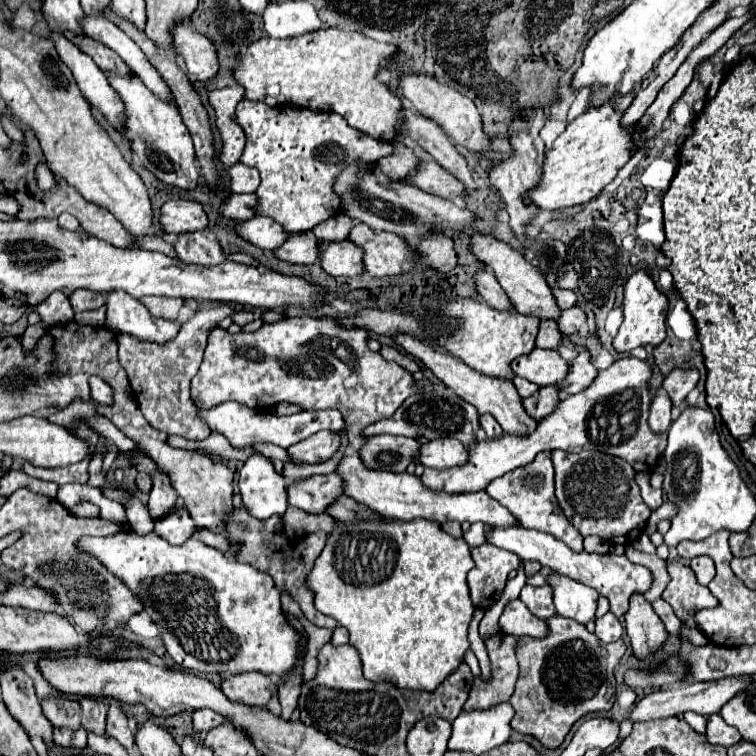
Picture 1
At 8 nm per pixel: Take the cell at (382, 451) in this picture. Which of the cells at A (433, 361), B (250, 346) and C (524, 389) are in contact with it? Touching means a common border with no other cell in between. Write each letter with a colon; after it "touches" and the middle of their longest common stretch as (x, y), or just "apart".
A: apart
B: touches (363, 445)
C: apart

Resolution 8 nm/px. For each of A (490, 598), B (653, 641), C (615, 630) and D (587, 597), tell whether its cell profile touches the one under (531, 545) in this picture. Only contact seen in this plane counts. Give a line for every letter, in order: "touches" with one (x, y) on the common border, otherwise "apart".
A: touches (504, 549)
B: touches (630, 598)
C: touches (615, 614)
D: touches (578, 581)

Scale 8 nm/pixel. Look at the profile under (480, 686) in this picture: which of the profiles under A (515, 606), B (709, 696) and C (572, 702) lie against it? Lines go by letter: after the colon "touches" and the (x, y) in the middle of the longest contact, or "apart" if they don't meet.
A: touches (509, 633)
B: apart
C: touches (518, 669)

